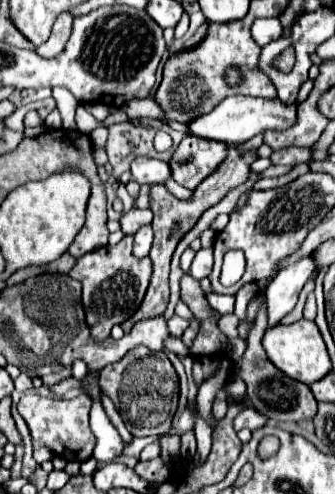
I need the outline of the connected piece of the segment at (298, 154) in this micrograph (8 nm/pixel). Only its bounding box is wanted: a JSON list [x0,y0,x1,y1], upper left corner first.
[270,147,310,165]

